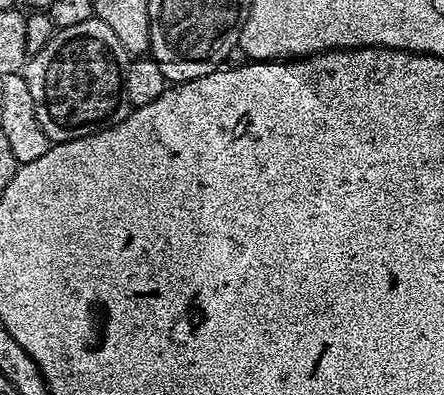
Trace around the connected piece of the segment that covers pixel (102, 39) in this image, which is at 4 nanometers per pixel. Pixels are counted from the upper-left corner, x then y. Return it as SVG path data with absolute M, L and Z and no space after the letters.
M96 18L76 26L56 29L47 46L28 57L23 75L31 89L31 98L35 98L35 114L39 118L39 126L43 126L50 142L62 144L90 136L102 132L106 126L121 119L127 108L125 70L130 59L123 42L119 42L117 35L111 31L111 26Z

